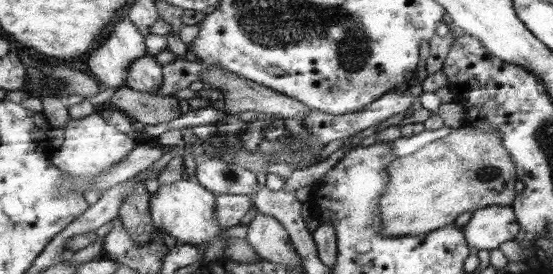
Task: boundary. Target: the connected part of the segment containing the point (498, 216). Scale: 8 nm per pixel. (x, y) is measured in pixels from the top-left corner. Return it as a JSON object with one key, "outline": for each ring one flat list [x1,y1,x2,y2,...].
{"outline":[[495,205,473,211,471,220,461,230,468,245,490,251,517,239,521,228,511,206]]}

